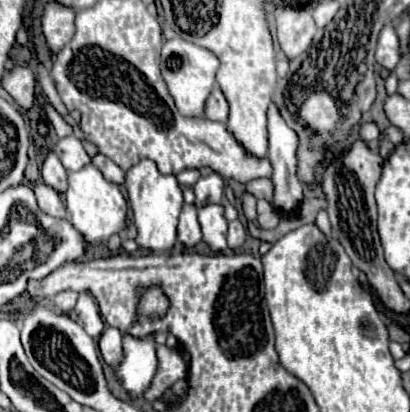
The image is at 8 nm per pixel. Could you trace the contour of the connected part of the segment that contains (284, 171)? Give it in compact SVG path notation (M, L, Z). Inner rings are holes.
M272 103L268 109L268 159L274 167L274 201L272 207L280 207L284 211L290 211L300 205L302 201L302 185L296 179L296 147L298 147L298 137L296 133L282 121L282 115L278 113L278 107Z

